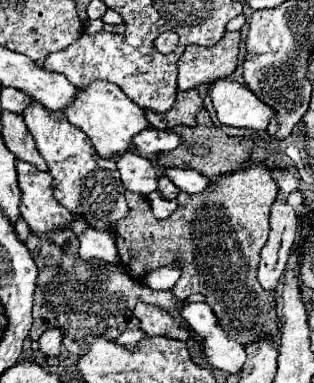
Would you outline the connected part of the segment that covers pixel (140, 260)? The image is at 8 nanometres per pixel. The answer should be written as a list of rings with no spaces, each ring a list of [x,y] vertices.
[[[247,166],[243,170],[237,170],[235,174],[223,176],[211,184],[211,190],[205,190],[203,194],[179,194],[177,196],[177,210],[165,218],[157,220],[151,212],[149,200],[141,194],[125,192],[129,212],[121,220],[117,220],[113,226],[115,244],[119,250],[121,264],[125,266],[127,274],[133,280],[141,280],[149,270],[161,268],[165,262],[179,262],[183,272],[181,278],[175,284],[175,296],[179,300],[187,300],[187,294],[201,292],[207,296],[207,304],[211,306],[213,314],[217,316],[221,328],[229,338],[237,340],[239,344],[251,344],[257,340],[271,338],[277,346],[281,340],[281,328],[279,328],[279,314],[277,314],[277,290],[263,290],[263,286],[257,280],[257,264],[259,264],[259,252],[267,242],[269,236],[269,214],[271,206],[277,198],[277,184],[271,178],[269,170],[265,166]]]

